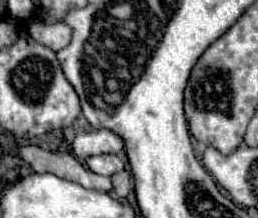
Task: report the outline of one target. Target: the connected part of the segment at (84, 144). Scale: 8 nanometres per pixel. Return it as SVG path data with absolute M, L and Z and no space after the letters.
M108 129L82 131L72 141L72 153L78 159L88 159L90 155L100 155L100 153L120 153L122 147L124 147L122 139Z

